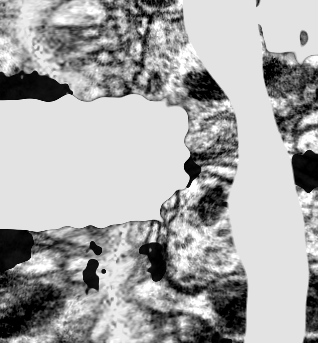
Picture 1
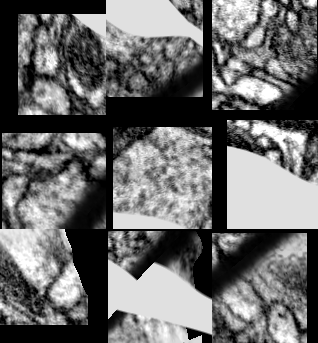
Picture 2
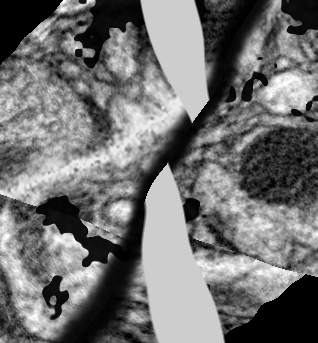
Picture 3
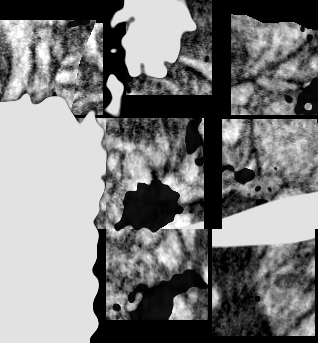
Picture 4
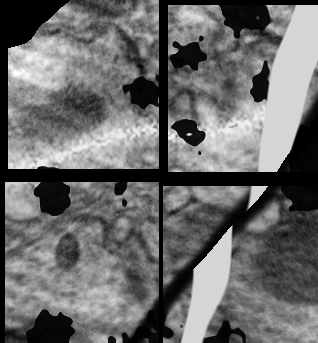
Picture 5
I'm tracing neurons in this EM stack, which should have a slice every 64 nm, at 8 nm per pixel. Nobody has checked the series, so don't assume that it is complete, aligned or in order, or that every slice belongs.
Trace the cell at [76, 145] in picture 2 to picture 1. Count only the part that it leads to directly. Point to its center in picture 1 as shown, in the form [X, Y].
[142, 227]

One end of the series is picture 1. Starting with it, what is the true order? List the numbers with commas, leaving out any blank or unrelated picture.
1, 5, 2, 3, 4

